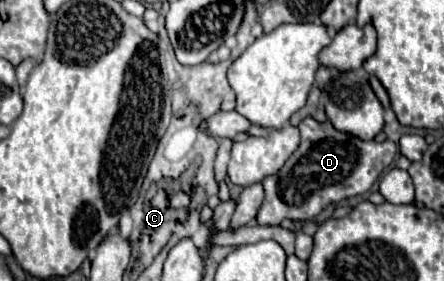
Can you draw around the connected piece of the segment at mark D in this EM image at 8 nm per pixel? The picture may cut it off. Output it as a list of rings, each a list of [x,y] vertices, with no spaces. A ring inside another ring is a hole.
[[[307,117],[299,123],[301,145],[287,159],[279,173],[263,181],[265,201],[257,213],[257,225],[279,225],[283,219],[311,221],[323,209],[349,197],[361,195],[373,187],[377,177],[393,163],[397,145],[393,141],[361,141],[349,133],[337,131],[329,121],[319,123]]]

